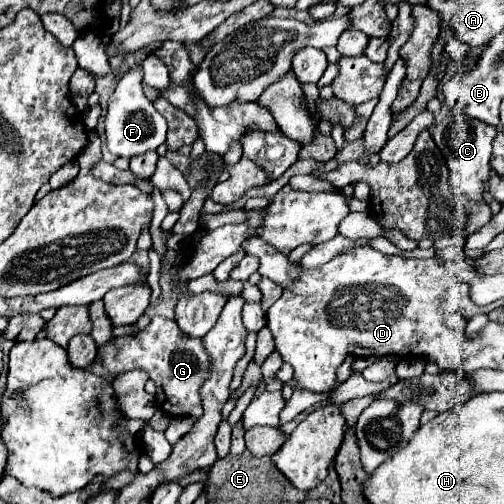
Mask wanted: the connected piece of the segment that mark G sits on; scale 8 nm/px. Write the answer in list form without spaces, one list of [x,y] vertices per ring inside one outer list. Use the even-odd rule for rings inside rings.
[[[153,317],[151,323],[143,329],[137,331],[135,335],[125,335],[125,337],[115,337],[111,343],[99,347],[99,357],[103,359],[103,367],[107,371],[111,371],[113,375],[121,375],[125,371],[131,371],[135,367],[141,367],[149,373],[149,379],[153,379],[157,383],[157,390],[155,395],[155,403],[157,407],[172,417],[201,417],[203,414],[203,407],[201,399],[199,399],[199,389],[203,385],[203,381],[209,377],[209,355],[201,343],[201,339],[193,339],[187,337],[185,333],[179,331],[177,323],[173,319],[165,319],[165,317]]]

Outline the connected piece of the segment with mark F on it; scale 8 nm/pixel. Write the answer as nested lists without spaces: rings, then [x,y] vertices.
[[[131,69],[129,73],[125,73],[119,79],[119,83],[109,99],[109,105],[107,105],[107,117],[105,117],[107,149],[117,157],[141,155],[145,151],[151,151],[151,149],[157,149],[159,145],[163,145],[165,133],[167,133],[165,119],[157,113],[153,103],[143,93],[143,71]]]

